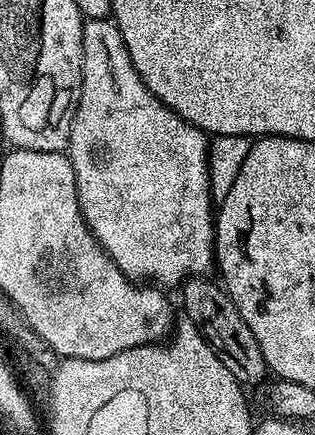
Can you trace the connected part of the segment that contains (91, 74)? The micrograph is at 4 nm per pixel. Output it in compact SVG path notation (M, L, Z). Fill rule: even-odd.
M110 18L89 19L83 24L83 80L77 93L75 120L71 123L71 142L69 158L73 165L73 177L77 185L79 208L85 217L87 227L93 237L103 246L103 251L115 262L117 269L125 273L132 281L150 281L164 288L182 284L183 280L192 277L203 277L207 270L216 266L215 261L215 216L213 200L207 176L207 145L209 136L206 131L197 129L189 121L182 119L177 113L160 101L141 81L133 61L129 57L129 49L125 49L125 41L121 37L119 27Z

